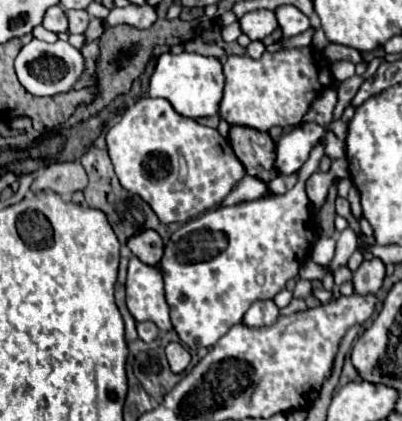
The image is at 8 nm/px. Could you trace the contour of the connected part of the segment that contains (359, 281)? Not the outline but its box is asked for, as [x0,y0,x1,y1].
[352,259,384,295]

